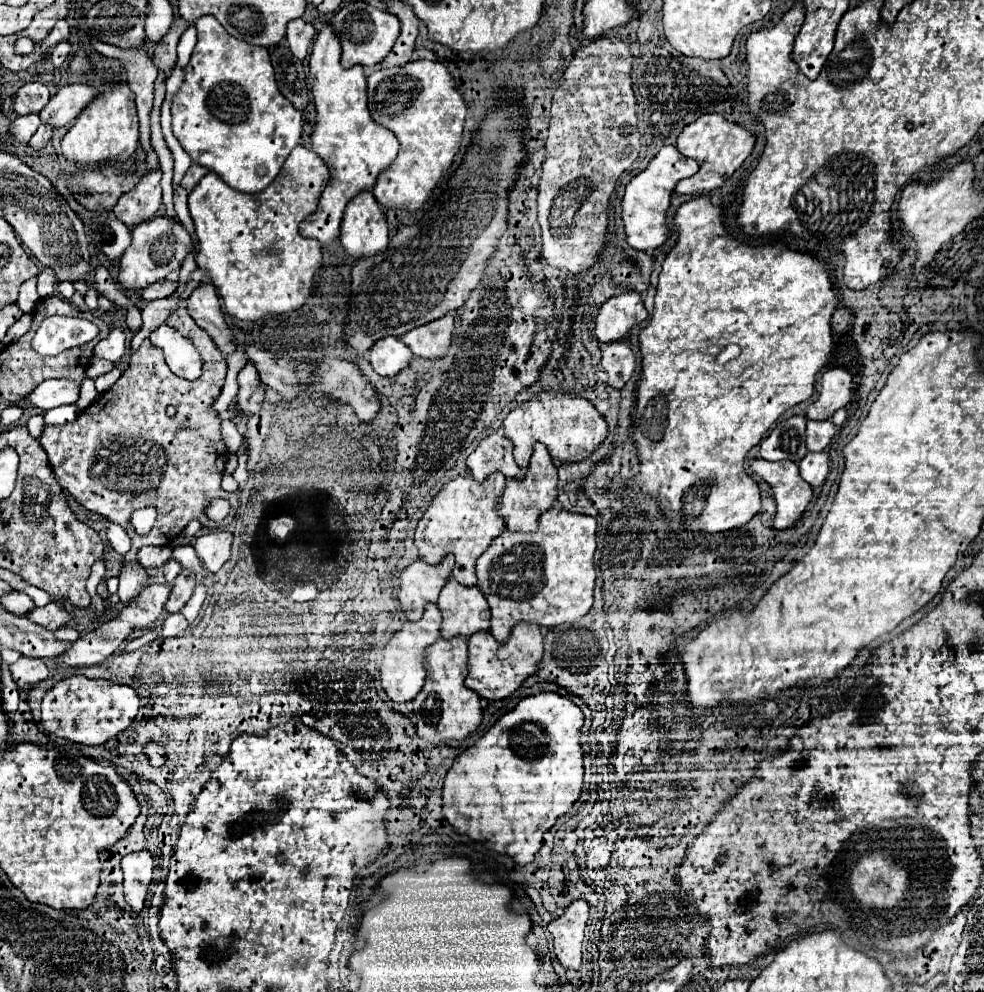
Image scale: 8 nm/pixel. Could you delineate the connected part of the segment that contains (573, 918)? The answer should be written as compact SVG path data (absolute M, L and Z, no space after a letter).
M575 900L565 908L565 912L555 918L547 928L553 936L555 956L565 968L579 970L581 964L581 944L589 918L589 904L585 900Z

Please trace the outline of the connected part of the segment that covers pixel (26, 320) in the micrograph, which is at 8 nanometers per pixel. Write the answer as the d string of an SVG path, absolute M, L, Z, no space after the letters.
M23 314L23 316L21 316L21 318L19 318L19 320L17 320L9 330L7 330L3 342L5 342L5 344L15 342L19 336L23 336L25 332L29 332L31 324L33 324L33 314Z

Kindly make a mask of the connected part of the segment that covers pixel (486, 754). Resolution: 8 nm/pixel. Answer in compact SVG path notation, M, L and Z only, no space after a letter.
M539 692L535 696L527 696L521 698L519 704L509 710L507 714L503 714L495 726L479 738L479 742L467 750L463 750L455 760L453 766L449 768L447 776L445 776L445 784L443 784L443 814L447 818L447 822L461 834L467 834L471 840L479 840L485 842L491 850L499 852L499 854L509 854L517 864L529 864L533 860L533 856L539 852L541 848L541 840L543 840L543 832L549 830L555 820L563 814L569 812L571 804L575 800L579 800L581 794L581 786L583 786L583 750L581 750L581 742L579 742L579 734L581 734L581 726L583 726L583 712L577 704L573 704L567 696L561 696L557 692Z

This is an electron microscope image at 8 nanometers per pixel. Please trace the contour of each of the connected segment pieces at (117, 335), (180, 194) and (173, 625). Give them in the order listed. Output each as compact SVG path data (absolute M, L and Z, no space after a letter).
M113 326L109 330L107 338L99 340L95 346L95 356L111 360L111 362L119 362L125 352L127 352L127 338L125 338L125 330L121 326Z
M173 186L173 204L175 204L175 212L177 212L177 218L183 222L183 226L187 228L187 232L193 236L195 240L195 230L193 230L193 220L189 216L189 210L187 210L187 190L183 186Z
M175 612L175 614L167 614L165 620L163 620L163 626L161 626L161 636L163 638L171 638L171 636L179 636L185 628L187 628L187 620L181 612Z

